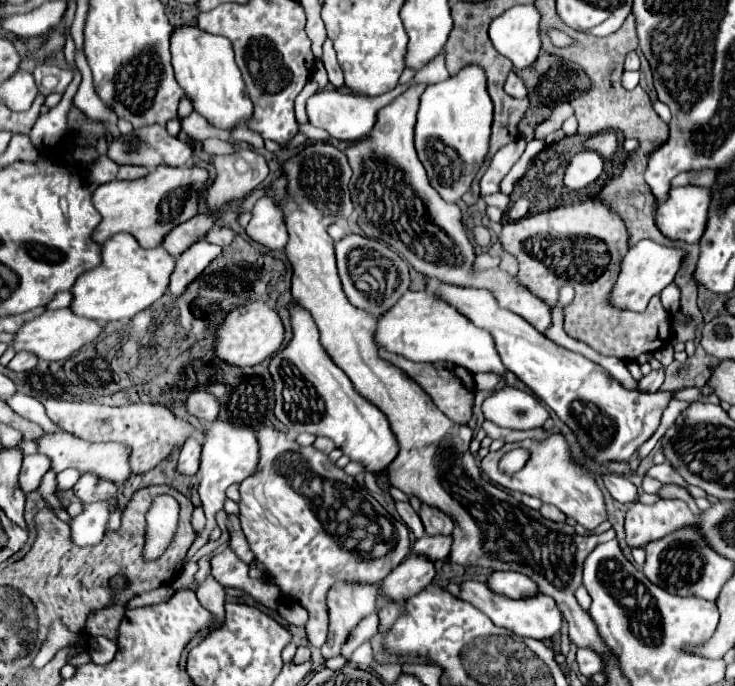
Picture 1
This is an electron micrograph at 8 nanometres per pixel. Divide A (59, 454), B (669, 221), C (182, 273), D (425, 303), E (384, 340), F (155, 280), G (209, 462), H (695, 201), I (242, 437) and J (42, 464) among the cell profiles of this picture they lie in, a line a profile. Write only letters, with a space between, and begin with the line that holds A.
A
B H
C
D E
F
G I
J

